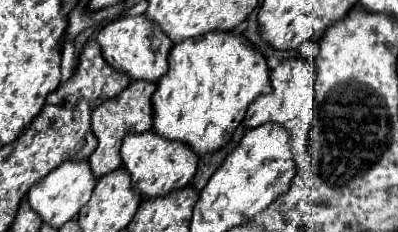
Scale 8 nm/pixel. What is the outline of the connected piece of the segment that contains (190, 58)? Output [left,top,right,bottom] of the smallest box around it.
[150,32,272,156]

